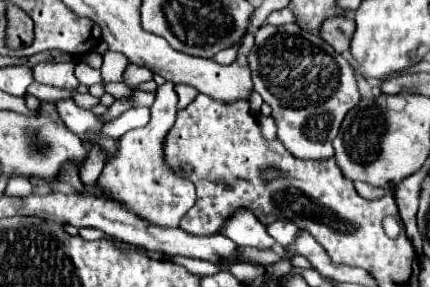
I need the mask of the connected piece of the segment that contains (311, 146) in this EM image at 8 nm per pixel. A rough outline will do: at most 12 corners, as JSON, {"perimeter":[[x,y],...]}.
{"perimeter":[[262,25],[248,53],[278,139],[334,155],[360,101],[352,67],[320,35]]}

